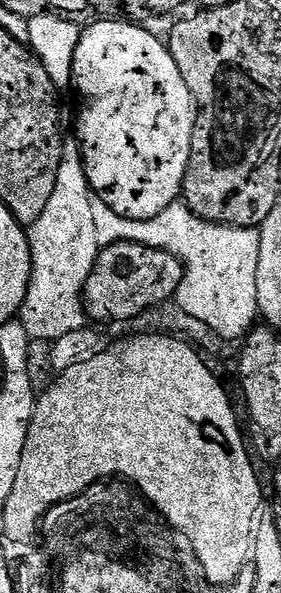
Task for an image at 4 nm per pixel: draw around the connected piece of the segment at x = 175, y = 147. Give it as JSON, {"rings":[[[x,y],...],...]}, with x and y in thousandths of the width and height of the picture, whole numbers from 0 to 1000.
{"rings":[[[345,34],[292,49],[281,56],[274,81],[260,91],[260,111],[253,113],[253,132],[263,153],[281,153],[281,169],[295,177],[281,182],[281,204],[267,209],[263,234],[281,238],[281,258],[295,268],[295,285],[310,295],[310,310],[327,325],[395,358],[441,364],[452,371],[505,374],[541,371],[573,354],[587,354],[609,344],[641,336],[651,320],[651,302],[658,287],[673,280],[673,260],[687,239],[687,212],[701,184],[690,169],[680,167],[673,145],[658,145],[658,132],[644,132],[644,118],[630,118],[630,105],[616,105],[609,83],[591,73],[580,74],[537,54],[520,54],[520,46],[463,34]]]}

